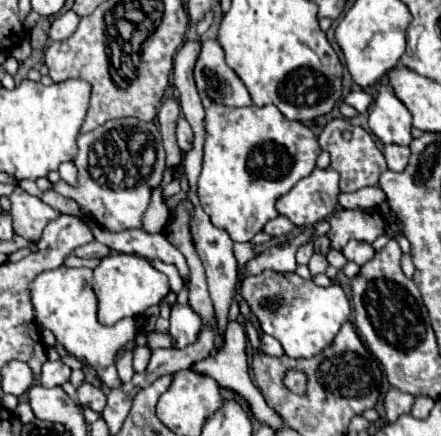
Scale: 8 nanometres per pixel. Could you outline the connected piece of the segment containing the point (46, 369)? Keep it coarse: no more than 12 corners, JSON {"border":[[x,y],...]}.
{"border":[[44,362],[40,382],[46,388],[68,382],[64,362]]}

